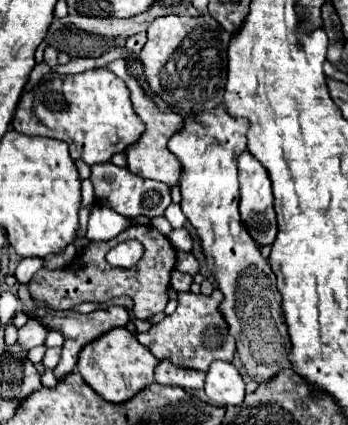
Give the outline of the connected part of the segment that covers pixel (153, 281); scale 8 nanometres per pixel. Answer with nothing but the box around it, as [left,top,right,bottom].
[30,225,176,319]

